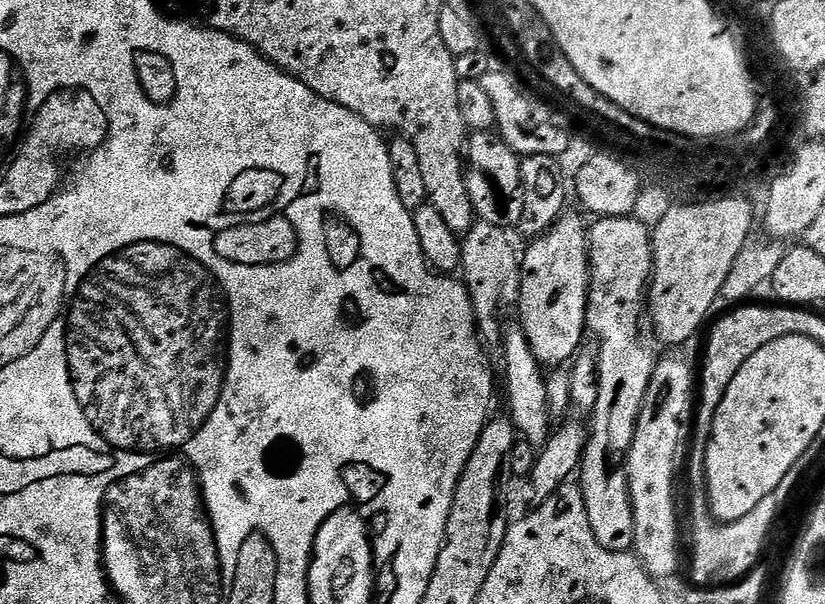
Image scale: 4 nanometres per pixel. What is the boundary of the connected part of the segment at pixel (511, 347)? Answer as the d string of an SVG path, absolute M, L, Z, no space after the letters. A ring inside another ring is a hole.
M512 322L504 328L504 396L508 399L507 415L516 428L519 439L539 450L548 443L554 431L548 414L548 384L544 381L545 369L537 363L522 326Z

